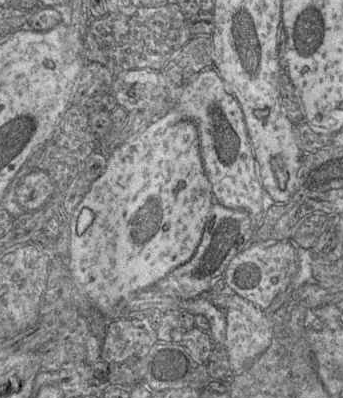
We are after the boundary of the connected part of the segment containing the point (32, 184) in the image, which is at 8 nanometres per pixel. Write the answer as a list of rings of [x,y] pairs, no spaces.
[[[33,169],[19,182],[16,190],[18,204],[25,212],[42,208],[54,192],[54,182],[46,171]]]

